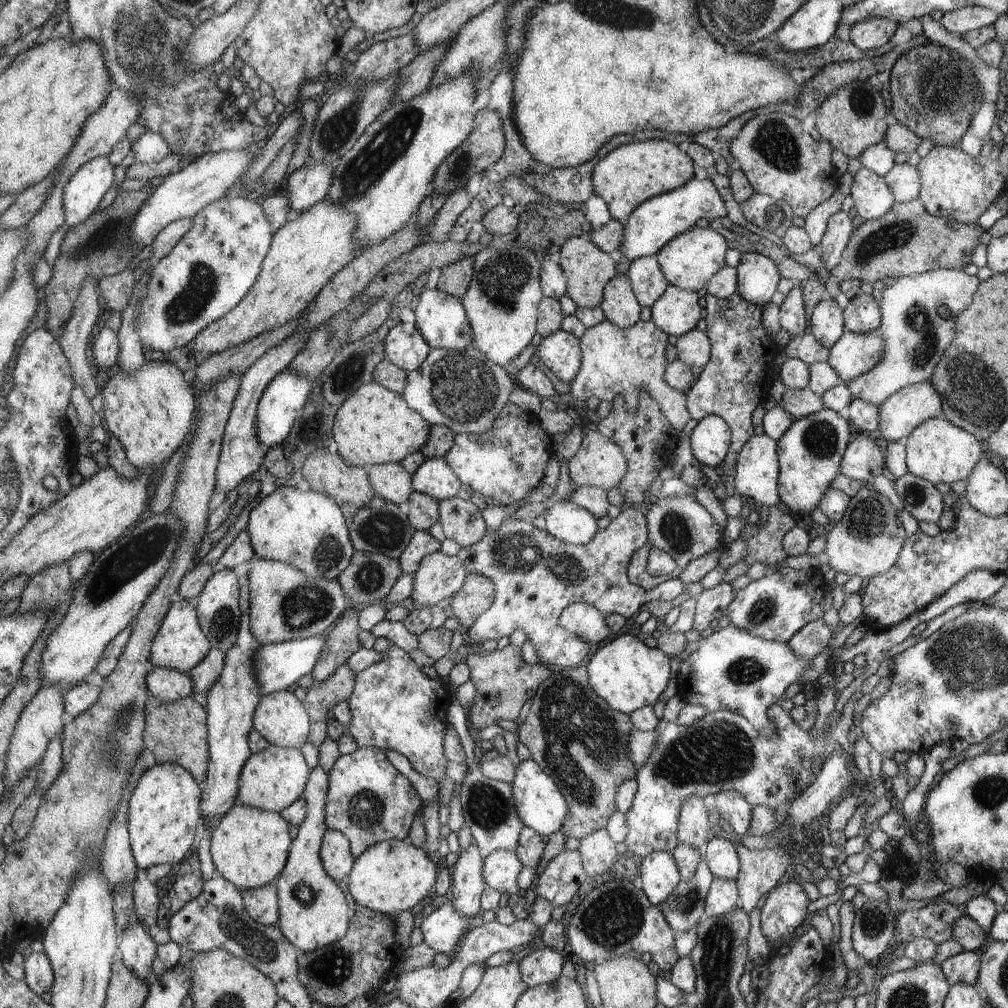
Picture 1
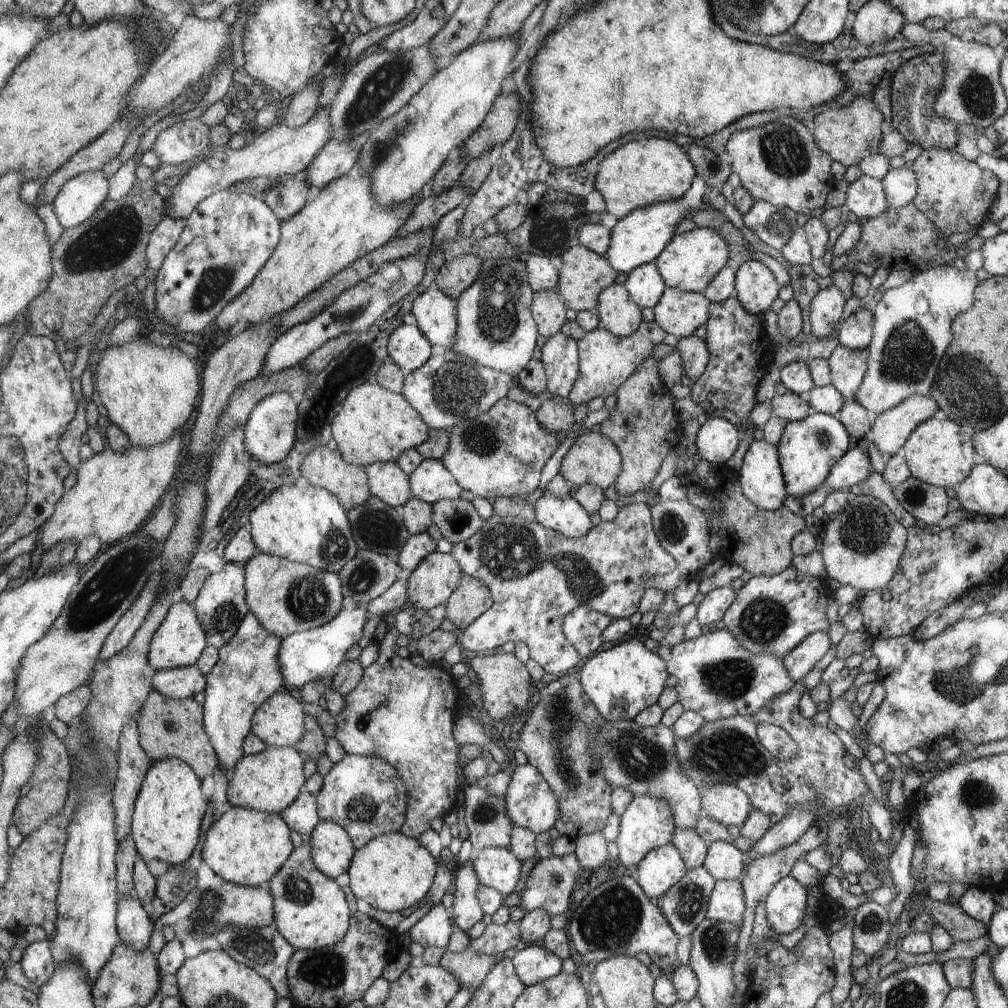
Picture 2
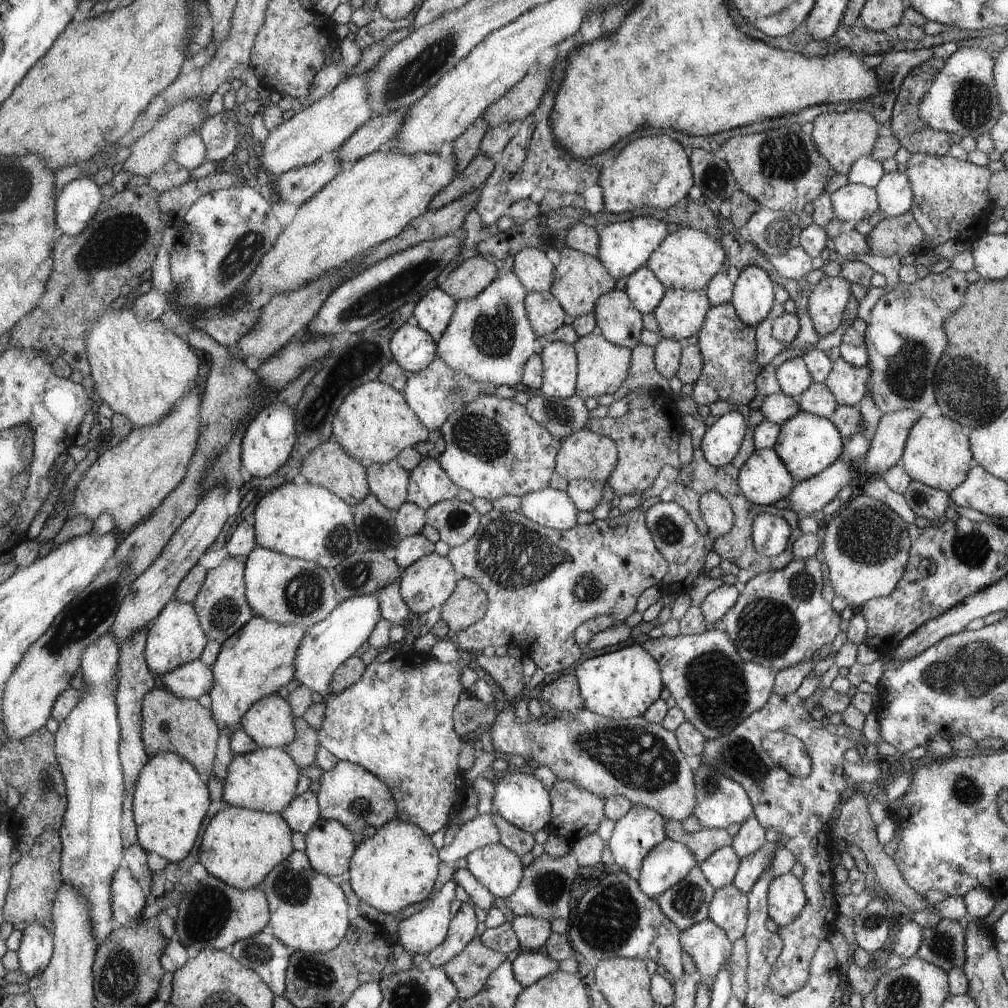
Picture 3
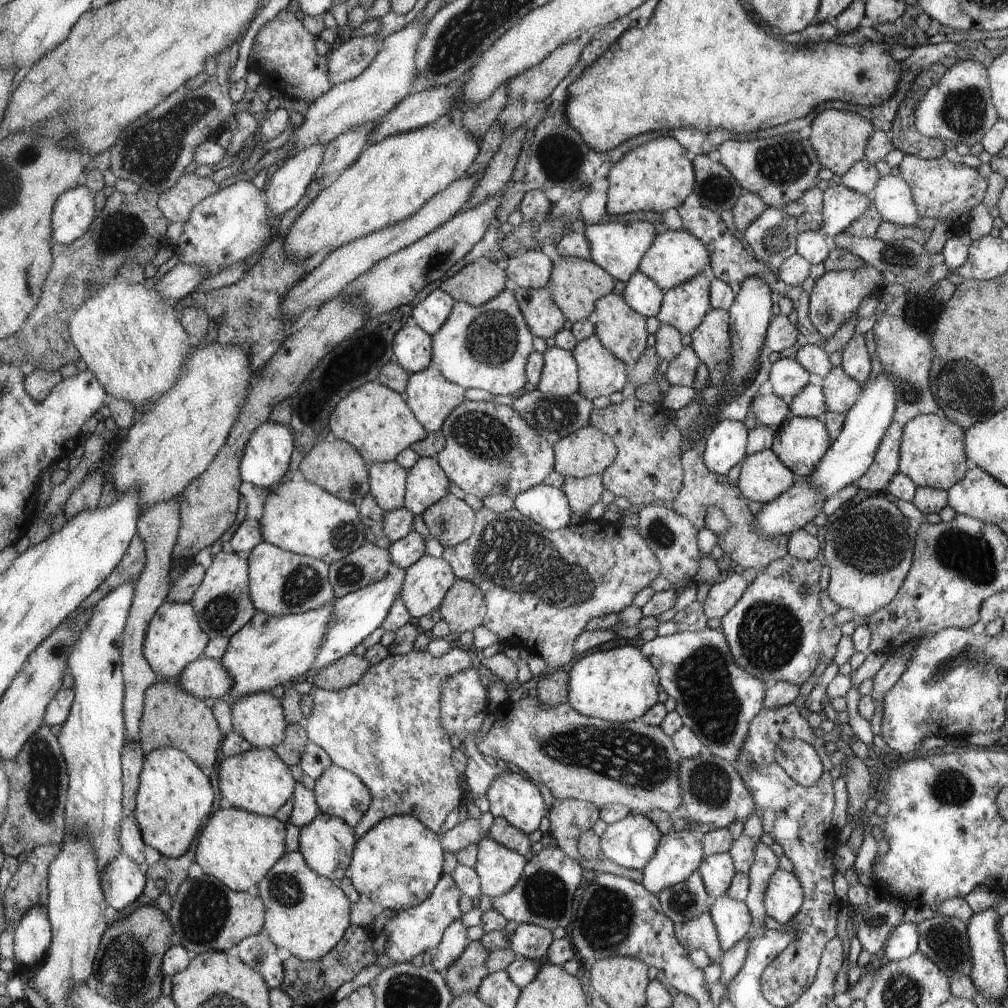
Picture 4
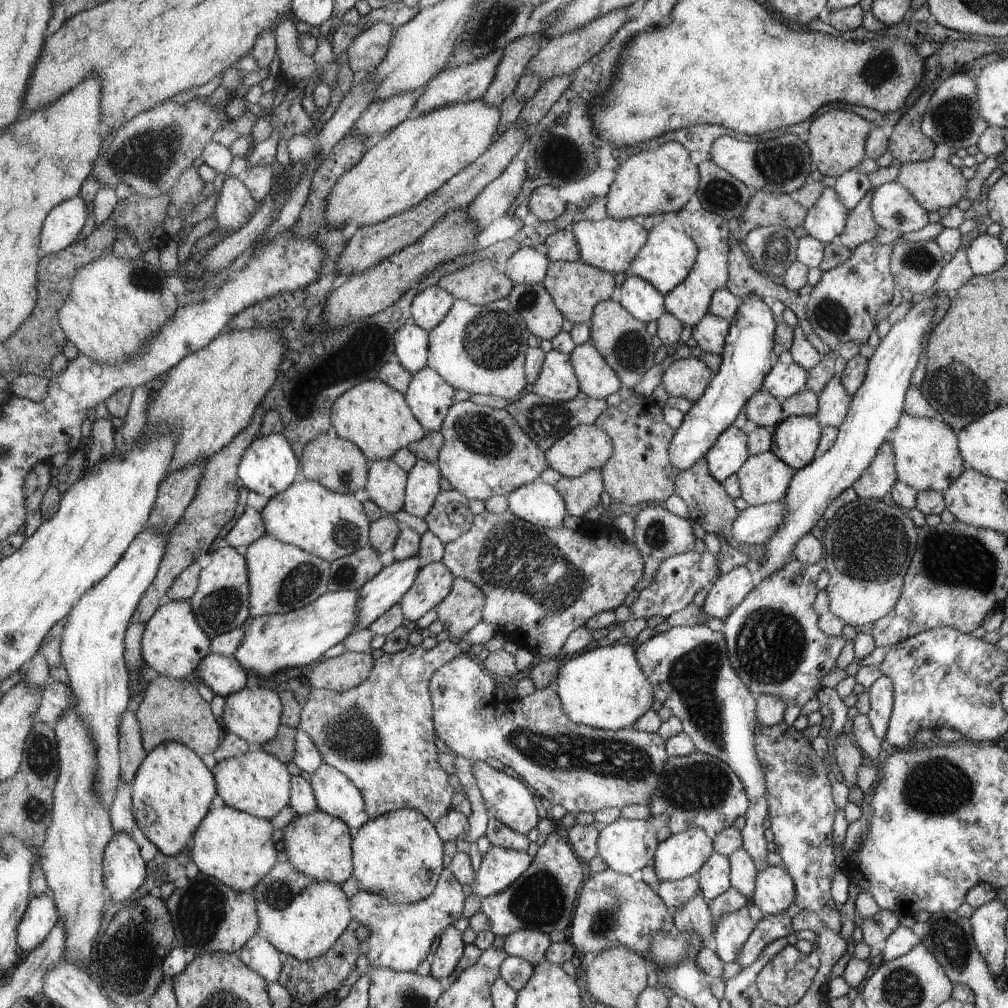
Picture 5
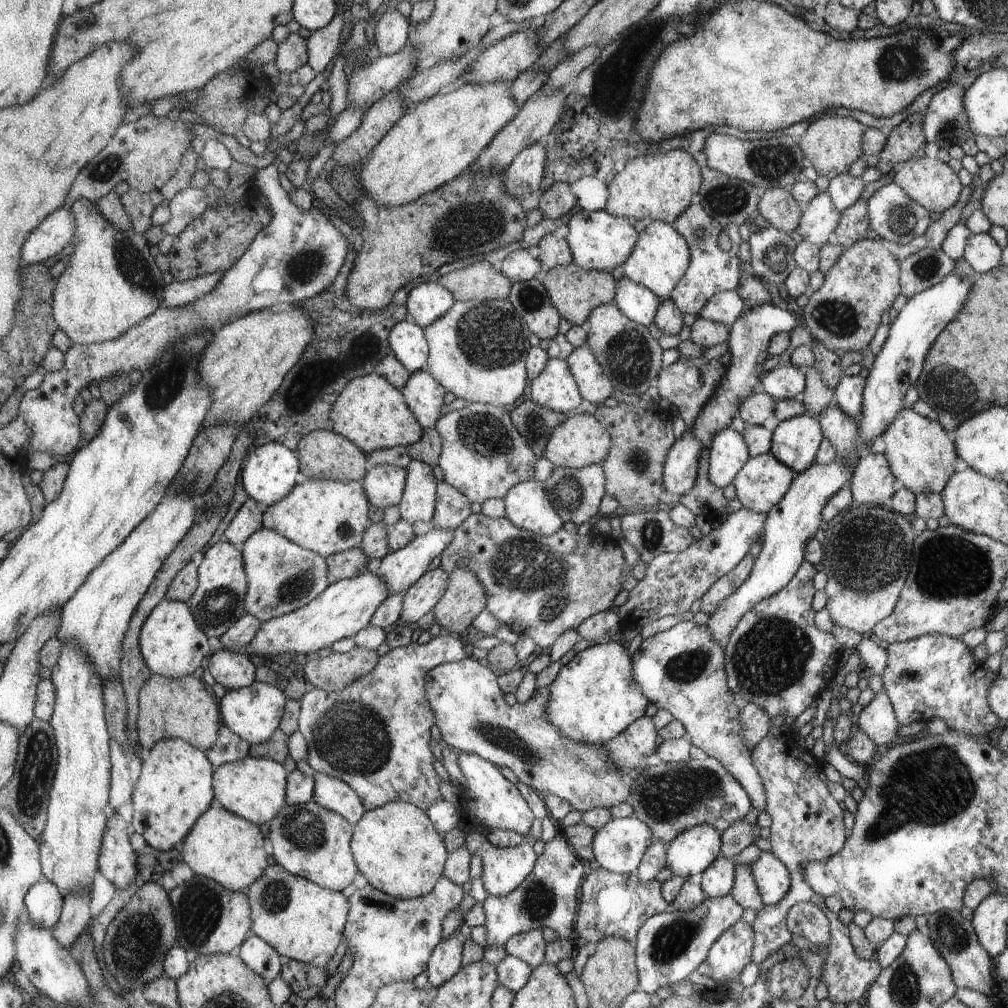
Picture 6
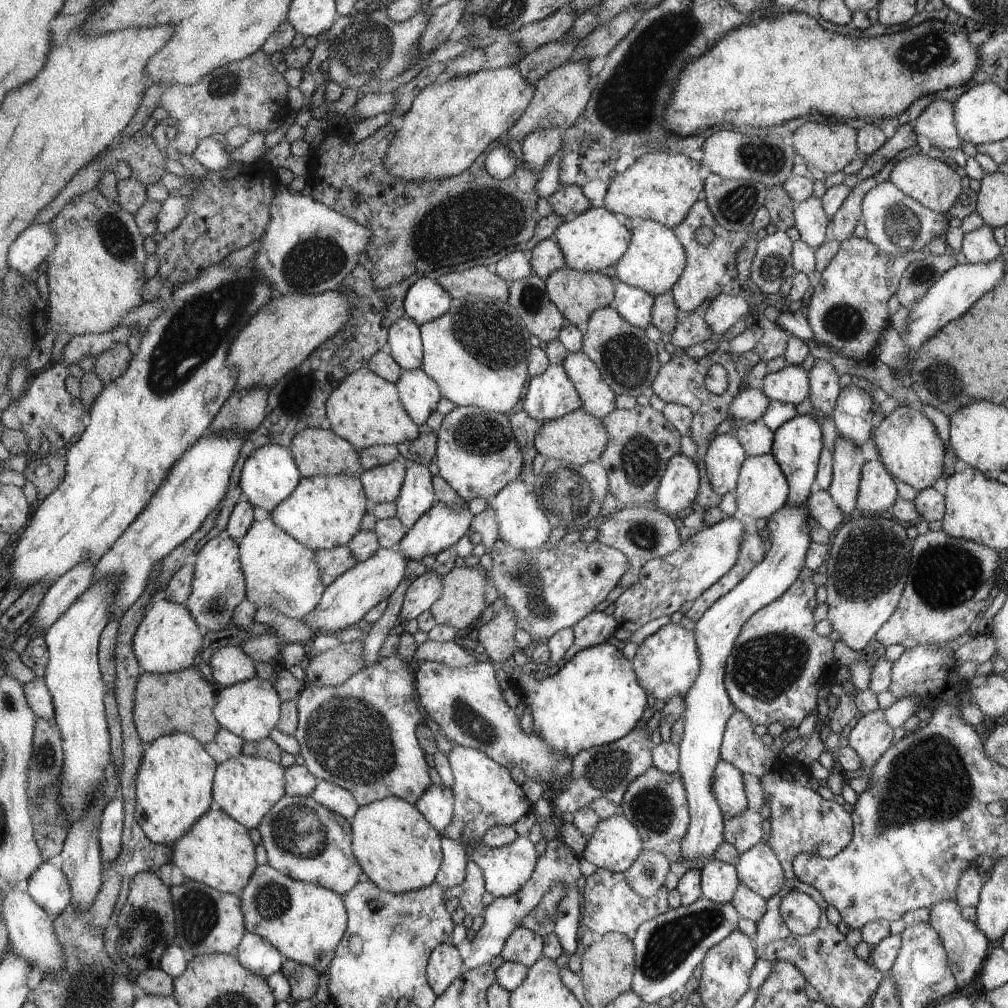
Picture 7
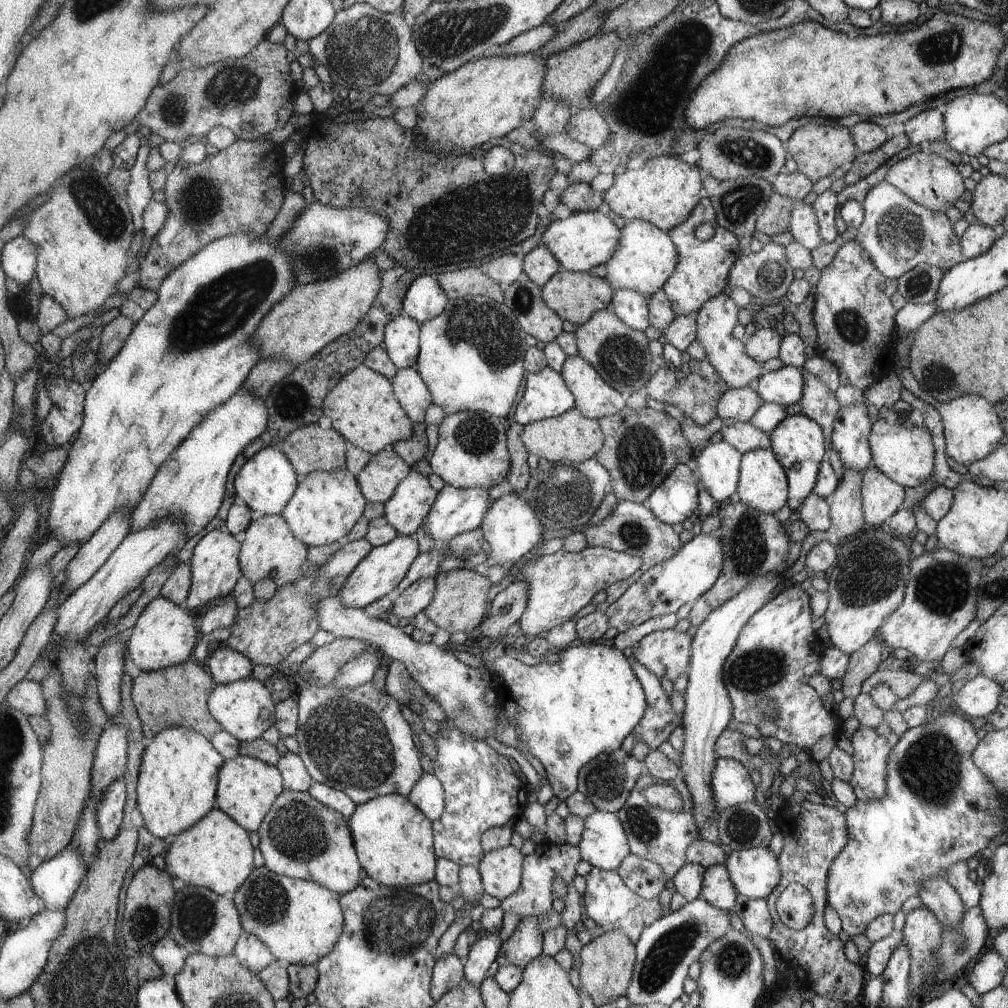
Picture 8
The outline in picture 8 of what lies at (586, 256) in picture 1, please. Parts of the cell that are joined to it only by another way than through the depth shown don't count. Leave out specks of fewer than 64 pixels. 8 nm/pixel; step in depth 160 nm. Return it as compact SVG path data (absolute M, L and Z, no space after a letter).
M561 269L545 286L541 287L543 300L563 320L574 324L576 328L588 323L598 310L606 309L612 302L612 285L602 278L580 274L580 272Z

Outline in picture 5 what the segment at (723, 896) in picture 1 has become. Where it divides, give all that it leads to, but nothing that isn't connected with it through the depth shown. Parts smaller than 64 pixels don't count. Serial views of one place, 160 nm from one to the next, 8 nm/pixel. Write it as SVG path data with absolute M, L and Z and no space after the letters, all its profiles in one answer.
M748 907L722 915L714 927L716 954L724 962L736 962L740 949L746 944L746 938L755 930L752 918L748 916Z

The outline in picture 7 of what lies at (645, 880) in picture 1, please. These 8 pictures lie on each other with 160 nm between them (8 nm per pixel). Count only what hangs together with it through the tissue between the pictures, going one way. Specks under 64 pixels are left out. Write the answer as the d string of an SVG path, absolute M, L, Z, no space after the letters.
M788 506L770 516L770 550L764 560L731 592L722 596L711 609L696 621L693 632L700 653L700 673L683 698L686 708L681 715L684 735L679 748L679 770L683 776L684 790L687 792L688 808L691 816L690 827L684 836L683 852L685 860L702 862L703 865L714 858L714 853L724 842L723 829L726 818L712 793L715 768L721 759L723 736L728 720L735 714L731 696L726 688L727 659L739 639L744 624L756 612L780 599L795 583L806 567L807 553L813 540L807 506Z

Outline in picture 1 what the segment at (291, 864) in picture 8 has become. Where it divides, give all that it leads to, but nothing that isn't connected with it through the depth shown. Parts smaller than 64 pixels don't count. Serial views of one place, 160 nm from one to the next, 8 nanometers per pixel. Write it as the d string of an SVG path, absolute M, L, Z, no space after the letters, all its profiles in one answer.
M327 829L322 842L322 861L324 868L336 880L342 880L344 876L351 874L350 868L355 856L350 852L350 845L344 833Z

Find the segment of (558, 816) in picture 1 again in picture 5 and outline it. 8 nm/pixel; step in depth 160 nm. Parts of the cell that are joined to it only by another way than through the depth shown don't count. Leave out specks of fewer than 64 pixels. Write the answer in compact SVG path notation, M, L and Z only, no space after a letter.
M476 761L473 764L473 773L484 797L489 816L498 819L512 830L529 836L530 830L536 828L540 822L532 788L526 782L522 782L522 778L508 776L508 774L504 774L503 770L493 769L486 762Z

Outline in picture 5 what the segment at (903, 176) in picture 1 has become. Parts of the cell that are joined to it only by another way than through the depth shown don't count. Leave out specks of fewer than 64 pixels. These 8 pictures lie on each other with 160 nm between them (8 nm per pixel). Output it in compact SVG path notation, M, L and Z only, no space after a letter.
M898 180L875 188L871 198L874 220L887 230L905 235L919 231L930 222L928 211Z

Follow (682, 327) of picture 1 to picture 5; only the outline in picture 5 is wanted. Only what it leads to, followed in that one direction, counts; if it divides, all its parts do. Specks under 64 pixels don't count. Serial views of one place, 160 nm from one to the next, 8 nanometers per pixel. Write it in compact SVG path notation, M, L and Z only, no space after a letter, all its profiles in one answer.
M702 208L694 213L683 212L678 216L684 232L694 238L699 252L695 266L691 268L691 272L684 282L666 294L666 312L675 316L679 321L683 321L684 326L695 327L709 313L711 296L719 288L724 288L729 279L728 253L729 238L732 234L728 229L726 219Z

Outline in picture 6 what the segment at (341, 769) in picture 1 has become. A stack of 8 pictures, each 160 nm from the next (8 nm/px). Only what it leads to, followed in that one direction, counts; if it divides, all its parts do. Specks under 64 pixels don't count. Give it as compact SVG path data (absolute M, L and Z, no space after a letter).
M315 773L313 779L313 800L317 805L343 816L352 824L363 818L366 812L363 801L345 780L326 773Z

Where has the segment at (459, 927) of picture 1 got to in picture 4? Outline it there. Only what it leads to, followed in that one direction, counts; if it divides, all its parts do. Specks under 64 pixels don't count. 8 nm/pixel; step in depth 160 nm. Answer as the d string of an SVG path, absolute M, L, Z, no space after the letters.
M444 874L435 891L423 904L394 911L394 916L386 920L382 929L387 936L386 955L396 963L410 963L410 958L414 958L416 954L424 954L438 947L446 928L462 914L458 908L458 900L460 900L459 886L455 884L454 878Z

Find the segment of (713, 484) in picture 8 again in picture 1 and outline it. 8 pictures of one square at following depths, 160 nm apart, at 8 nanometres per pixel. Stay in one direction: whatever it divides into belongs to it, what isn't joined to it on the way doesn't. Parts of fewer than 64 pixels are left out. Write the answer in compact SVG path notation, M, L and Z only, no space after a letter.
M706 415L698 421L689 437L694 458L700 464L718 467L730 444L730 425L718 415Z

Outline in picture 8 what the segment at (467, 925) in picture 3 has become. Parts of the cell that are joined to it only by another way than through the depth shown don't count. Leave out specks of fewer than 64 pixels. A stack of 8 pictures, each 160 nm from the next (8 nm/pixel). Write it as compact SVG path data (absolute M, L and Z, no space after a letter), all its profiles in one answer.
M451 953L435 963L431 977L431 996L435 1001L448 994L450 990L456 989L456 986L460 986L463 982L462 961L455 953Z

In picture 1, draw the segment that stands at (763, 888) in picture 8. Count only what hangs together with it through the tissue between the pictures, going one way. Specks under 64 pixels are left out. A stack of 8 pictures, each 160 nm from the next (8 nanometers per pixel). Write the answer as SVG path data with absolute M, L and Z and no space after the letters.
M792 881L773 891L760 909L761 931L770 942L784 942L804 922L808 896L802 886Z

